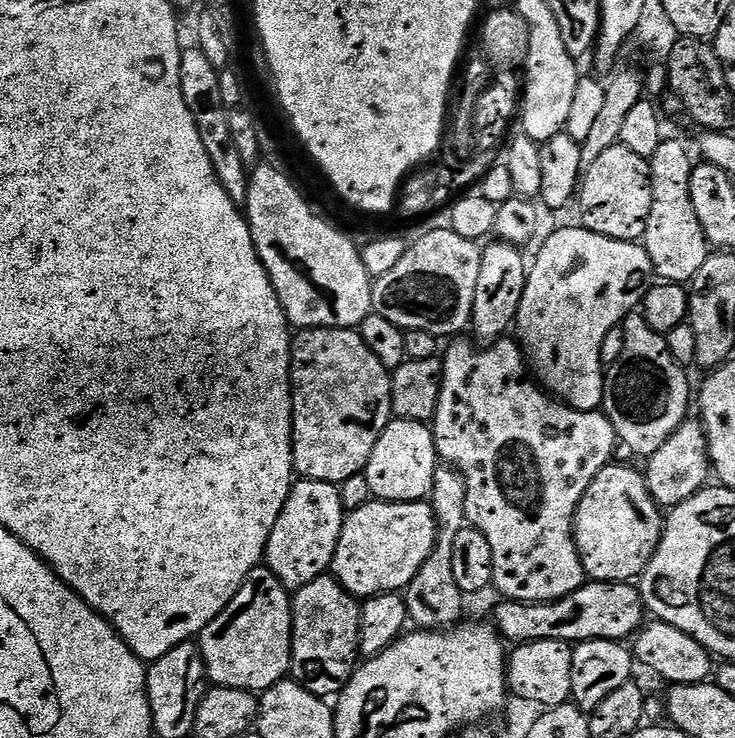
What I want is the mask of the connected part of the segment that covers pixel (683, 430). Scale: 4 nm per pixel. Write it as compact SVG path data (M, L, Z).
M696 418L685 419L674 435L662 442L654 455L647 457L646 464L648 468L643 469L644 481L648 484L654 502L660 505L661 509L676 508L694 494L698 494L710 480L708 436L704 433L703 423Z

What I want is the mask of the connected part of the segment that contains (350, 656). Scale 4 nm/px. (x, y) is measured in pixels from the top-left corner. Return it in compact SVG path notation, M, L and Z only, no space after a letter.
M325 574L295 589L292 596L291 679L310 694L336 698L352 680L360 650L361 601L351 596L335 576Z

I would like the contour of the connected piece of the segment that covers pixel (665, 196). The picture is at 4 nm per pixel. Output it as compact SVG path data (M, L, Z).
M665 138L658 150L654 150L650 163L652 201L642 245L649 255L653 273L661 281L687 285L696 277L698 270L702 270L710 255L710 245L702 230L702 222L698 222L698 214L694 214L694 202L690 202L690 178L694 160L688 157L682 141Z

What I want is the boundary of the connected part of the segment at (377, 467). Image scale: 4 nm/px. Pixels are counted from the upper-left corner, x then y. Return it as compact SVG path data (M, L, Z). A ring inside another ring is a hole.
M393 418L388 421L386 430L382 430L362 475L370 482L375 499L386 500L389 504L408 504L412 500L424 502L429 499L437 467L436 443L431 427L422 422Z

